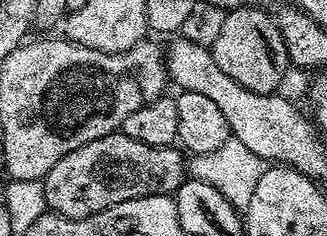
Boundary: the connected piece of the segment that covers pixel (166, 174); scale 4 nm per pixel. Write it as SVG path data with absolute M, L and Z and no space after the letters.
M118 131L103 135L103 139L83 143L83 147L75 147L75 151L63 155L43 178L45 204L61 216L83 220L131 199L176 194L177 188L186 180L187 157L180 148L151 147Z

